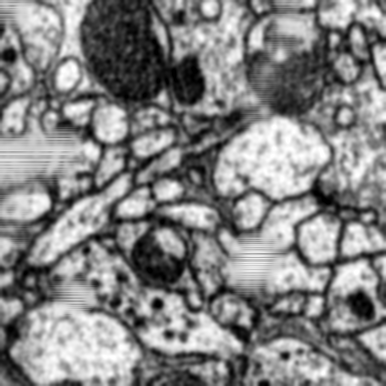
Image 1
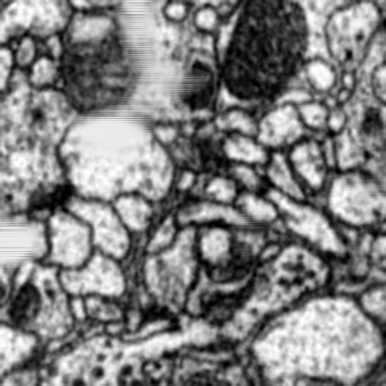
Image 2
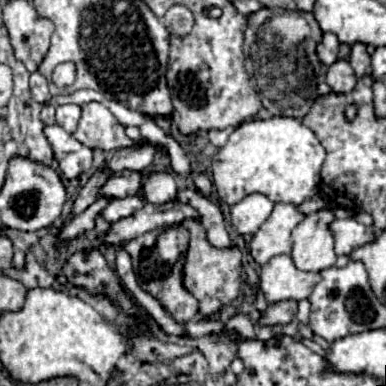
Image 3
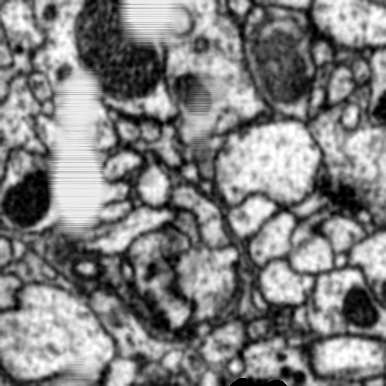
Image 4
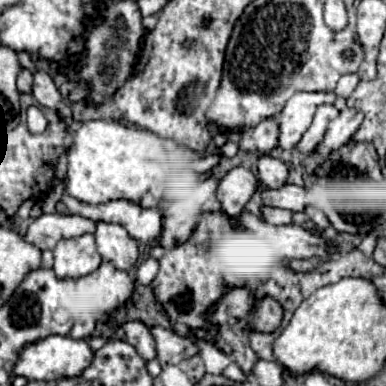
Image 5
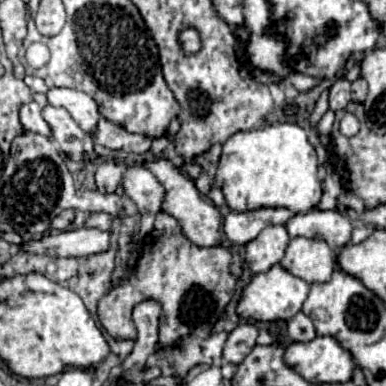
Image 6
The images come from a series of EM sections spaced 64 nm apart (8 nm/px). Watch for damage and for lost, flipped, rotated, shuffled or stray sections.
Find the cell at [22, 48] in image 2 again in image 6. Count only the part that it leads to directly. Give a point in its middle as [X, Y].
[360, 89]

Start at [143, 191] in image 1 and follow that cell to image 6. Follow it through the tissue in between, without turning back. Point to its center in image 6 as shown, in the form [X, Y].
[103, 222]

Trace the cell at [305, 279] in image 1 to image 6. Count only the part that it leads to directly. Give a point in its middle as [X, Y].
[276, 295]

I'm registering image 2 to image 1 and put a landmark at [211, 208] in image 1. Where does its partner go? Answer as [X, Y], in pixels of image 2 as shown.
[174, 208]

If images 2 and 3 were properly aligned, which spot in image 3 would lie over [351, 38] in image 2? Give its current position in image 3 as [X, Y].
[34, 38]

